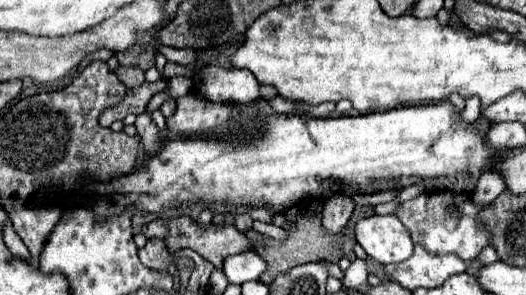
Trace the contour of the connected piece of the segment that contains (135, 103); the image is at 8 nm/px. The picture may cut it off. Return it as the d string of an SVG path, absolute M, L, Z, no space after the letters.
M157 80L157 82L145 82L139 88L131 88L125 92L125 96L121 98L119 104L107 108L101 112L99 116L99 124L101 126L111 126L115 120L123 120L127 114L143 114L149 100L167 90L167 80Z

